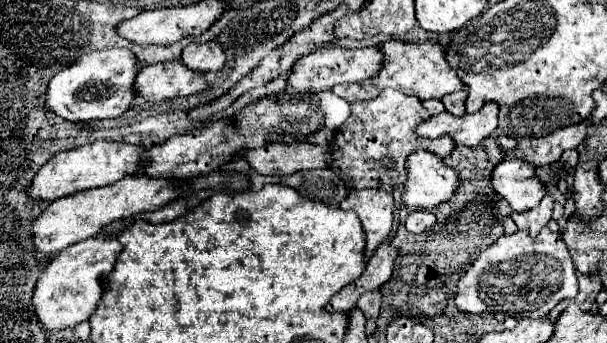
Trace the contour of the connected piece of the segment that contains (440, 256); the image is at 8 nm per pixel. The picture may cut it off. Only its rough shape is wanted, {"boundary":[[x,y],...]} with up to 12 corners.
{"boundary":[[494,137],[456,145],[450,201],[434,229],[408,243],[400,227],[394,273],[462,275],[498,239],[508,203],[490,191],[504,151]]}

